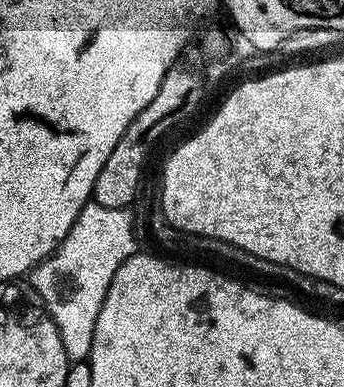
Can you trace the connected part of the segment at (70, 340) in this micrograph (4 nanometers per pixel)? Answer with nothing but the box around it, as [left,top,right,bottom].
[31,204,138,362]

